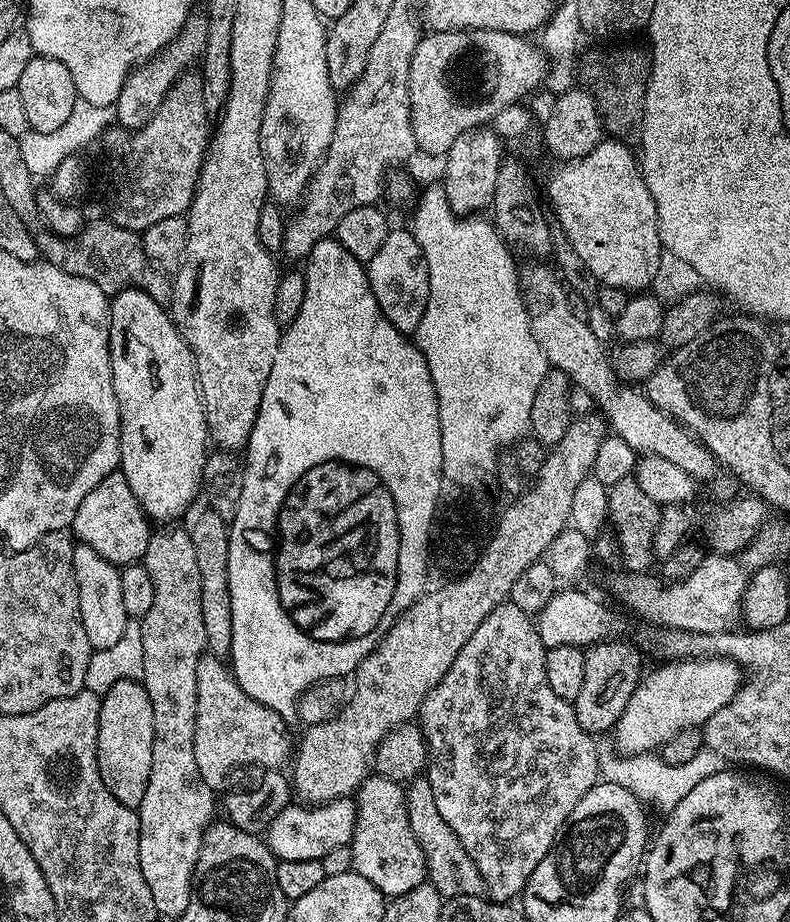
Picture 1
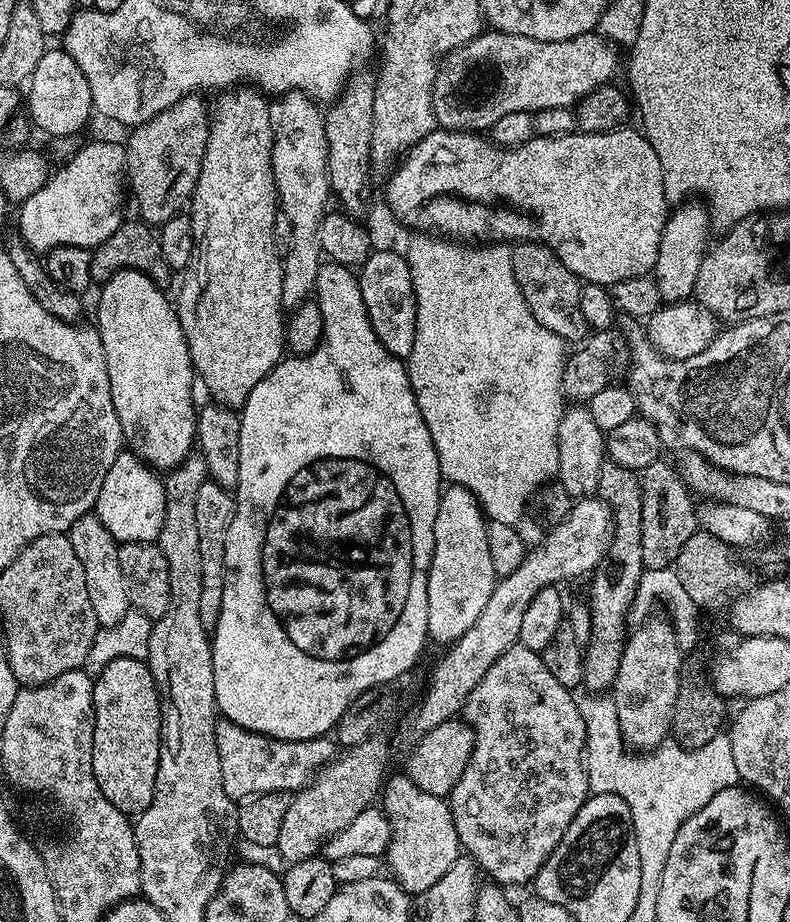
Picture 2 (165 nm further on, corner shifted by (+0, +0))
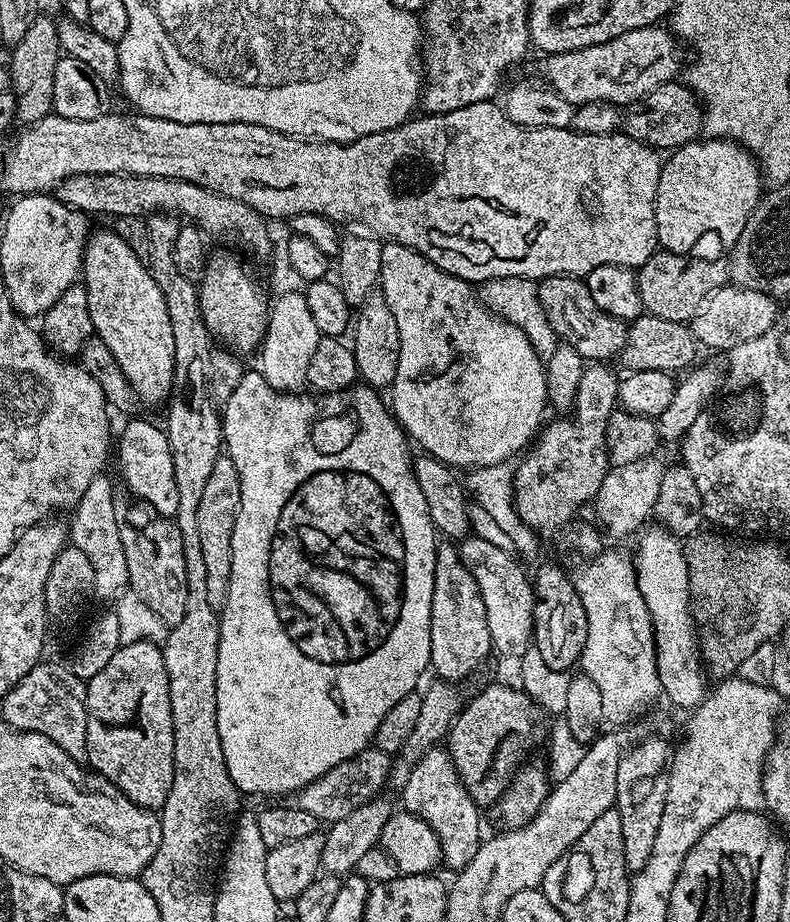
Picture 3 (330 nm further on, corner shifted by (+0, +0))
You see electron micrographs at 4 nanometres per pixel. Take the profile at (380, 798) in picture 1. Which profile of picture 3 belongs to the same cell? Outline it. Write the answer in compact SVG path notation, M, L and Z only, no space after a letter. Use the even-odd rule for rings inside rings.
M447 747L429 748L422 754L422 758L417 760L406 778L402 795L404 795L403 811L422 818L422 822L426 822L430 826L430 830L434 830L434 834L438 834L440 855L445 865L449 864L452 870L459 870L468 865L470 858L474 858L474 854L478 854L482 843L482 835L480 836L480 816L482 816L482 812L472 801L466 786L460 780L460 775L450 758Z

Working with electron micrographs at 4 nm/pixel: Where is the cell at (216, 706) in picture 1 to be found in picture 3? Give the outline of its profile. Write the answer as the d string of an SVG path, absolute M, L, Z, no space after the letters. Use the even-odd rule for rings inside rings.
M374 746L362 749L354 758L334 766L322 778L310 782L305 788L301 788L294 796L294 807L298 810L306 810L314 814L317 822L331 822L344 820L350 810L362 806L367 800L375 800L380 792L389 783L392 774L393 757L387 752L378 750Z

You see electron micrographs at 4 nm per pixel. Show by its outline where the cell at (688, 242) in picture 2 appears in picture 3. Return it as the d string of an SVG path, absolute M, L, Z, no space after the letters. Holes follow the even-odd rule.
M697 138L671 153L669 160L660 165L658 194L656 195L656 238L659 247L666 252L688 254L707 232L720 232L725 249L730 250L738 242L750 214L760 205L762 173L756 157L734 140Z

